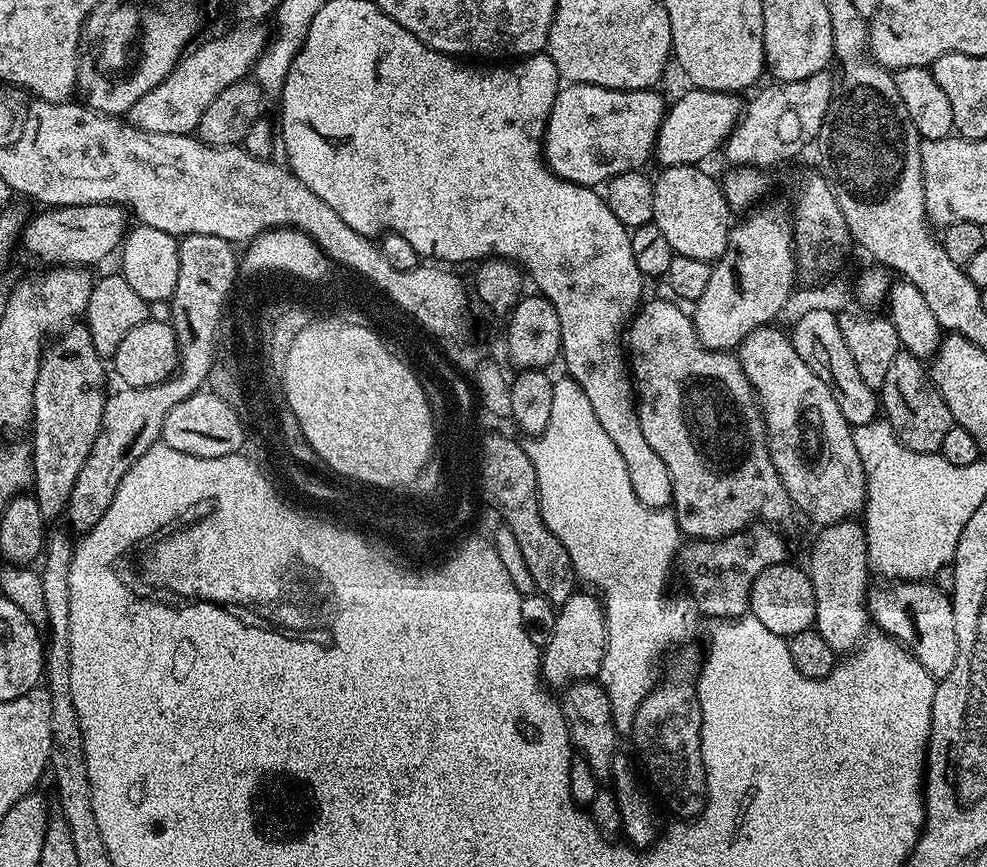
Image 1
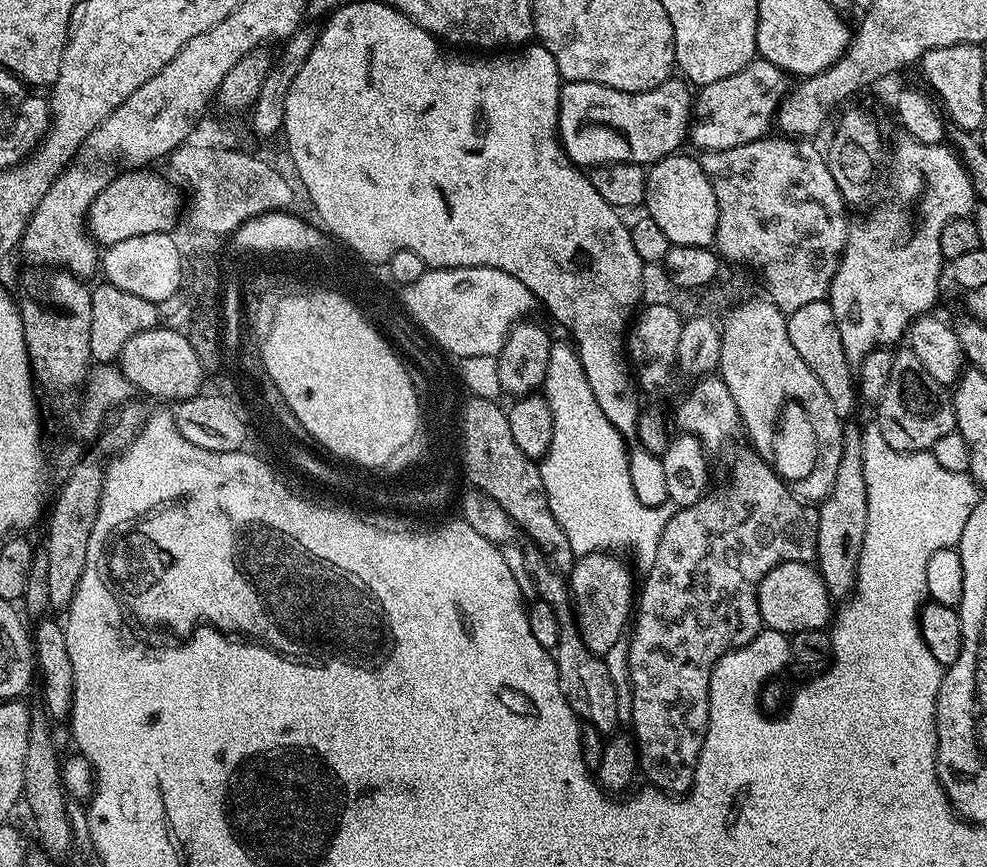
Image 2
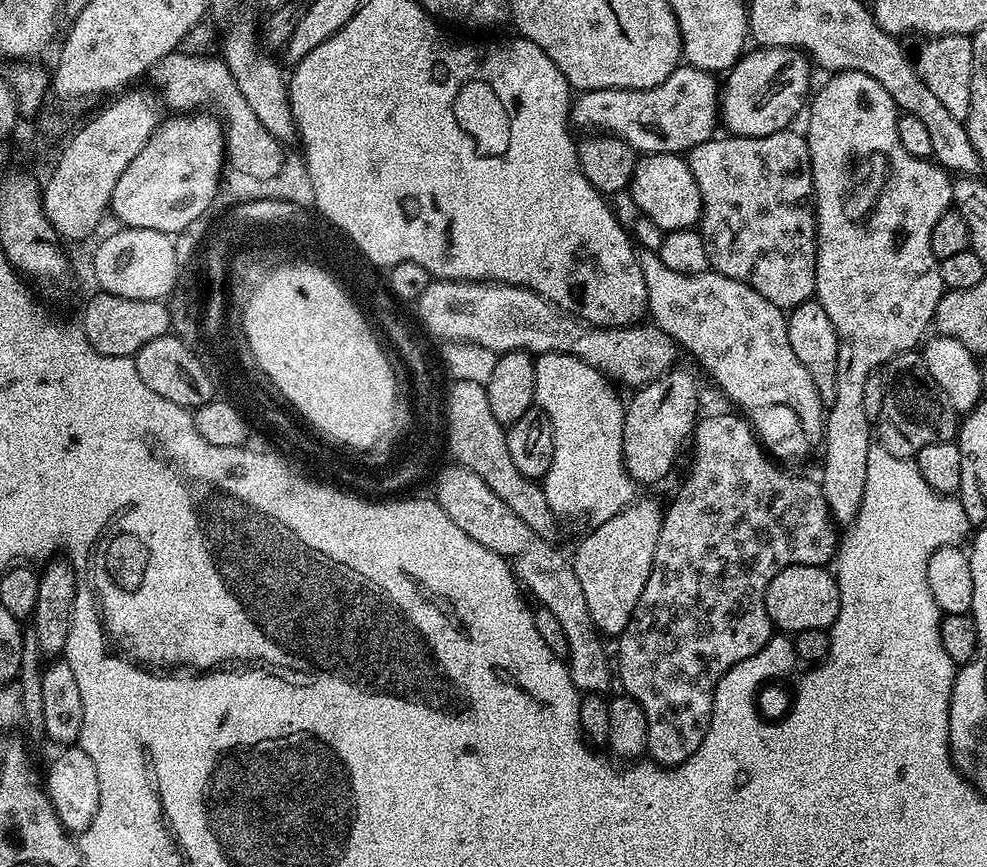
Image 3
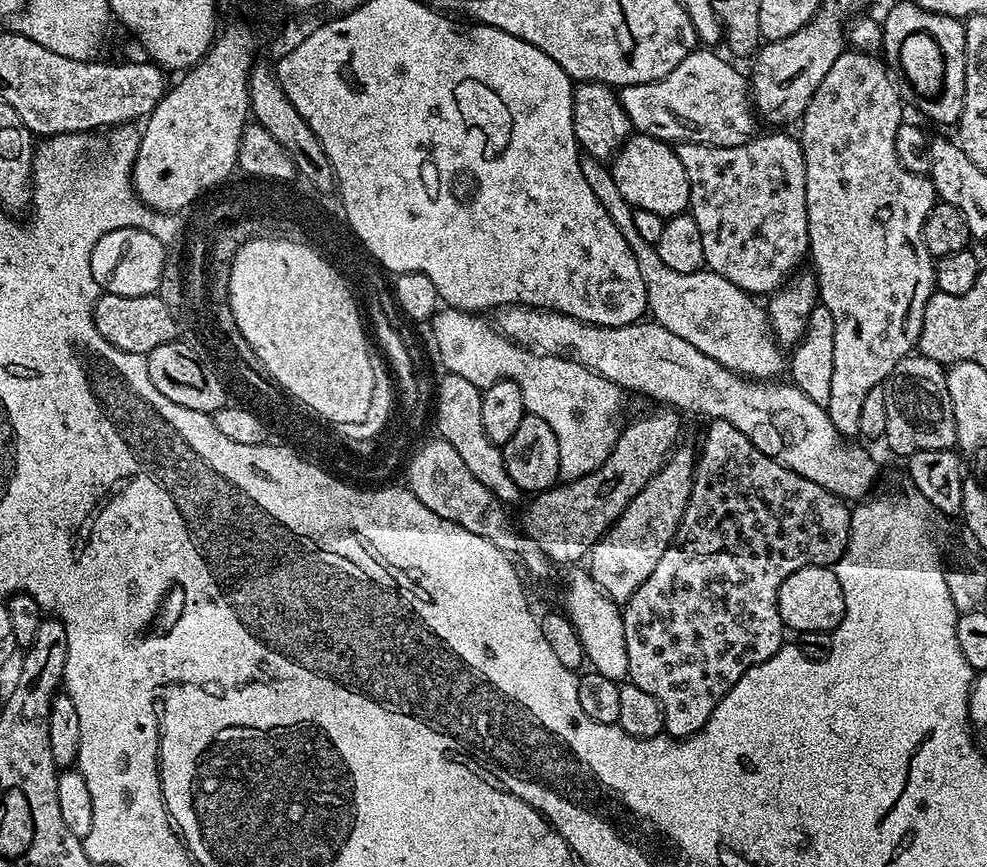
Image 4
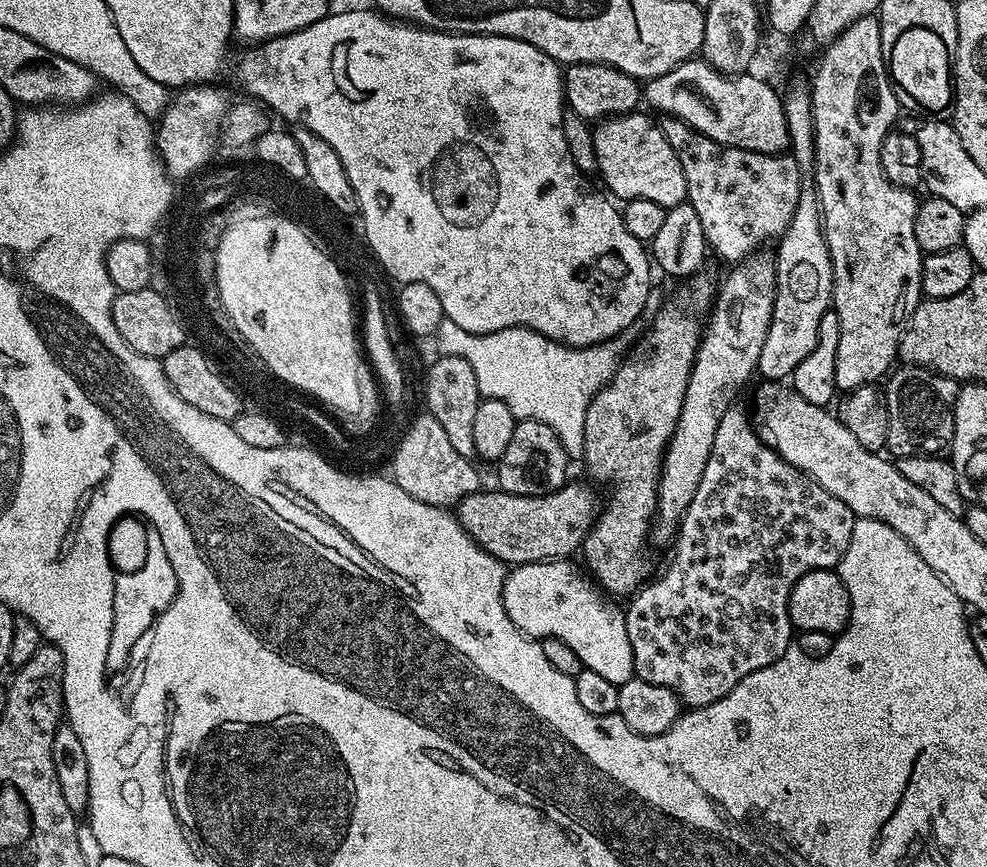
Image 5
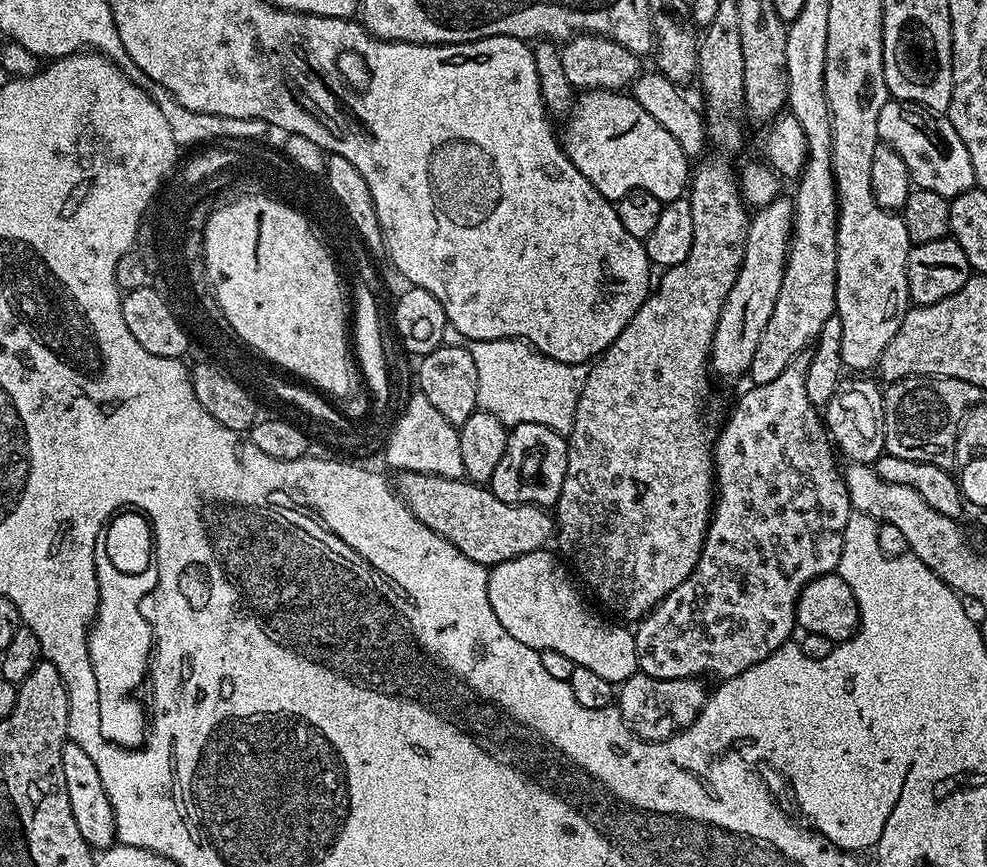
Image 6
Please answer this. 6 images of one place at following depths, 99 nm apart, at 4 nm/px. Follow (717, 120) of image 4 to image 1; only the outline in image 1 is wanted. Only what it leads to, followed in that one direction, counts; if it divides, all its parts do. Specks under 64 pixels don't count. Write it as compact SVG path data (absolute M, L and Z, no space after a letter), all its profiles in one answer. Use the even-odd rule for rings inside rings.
M568 84L561 87L552 113L548 115L548 127L544 130L544 162L548 169L563 180L589 186L600 186L623 172L643 169L644 163L653 159L658 130L666 111L666 100L658 93L656 90L623 92L593 84Z

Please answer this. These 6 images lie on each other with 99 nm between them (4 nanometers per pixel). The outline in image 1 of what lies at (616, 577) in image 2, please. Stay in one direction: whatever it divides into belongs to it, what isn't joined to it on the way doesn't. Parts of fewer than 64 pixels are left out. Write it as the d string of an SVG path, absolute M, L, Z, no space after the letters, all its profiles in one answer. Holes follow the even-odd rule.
M578 590L573 596L566 598L566 602L559 605L556 613L554 634L550 634L550 642L542 649L542 675L545 685L563 690L577 680L599 677L607 641L608 627L601 597L588 590Z

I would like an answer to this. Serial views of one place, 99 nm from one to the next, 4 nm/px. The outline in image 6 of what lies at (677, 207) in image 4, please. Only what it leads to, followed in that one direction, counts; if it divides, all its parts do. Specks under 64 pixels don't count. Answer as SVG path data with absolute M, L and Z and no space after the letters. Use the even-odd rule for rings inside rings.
M581 91L568 122L564 136L562 132L564 153L598 194L613 202L634 190L646 190L646 194L665 202L685 195L690 184L690 158L631 94Z

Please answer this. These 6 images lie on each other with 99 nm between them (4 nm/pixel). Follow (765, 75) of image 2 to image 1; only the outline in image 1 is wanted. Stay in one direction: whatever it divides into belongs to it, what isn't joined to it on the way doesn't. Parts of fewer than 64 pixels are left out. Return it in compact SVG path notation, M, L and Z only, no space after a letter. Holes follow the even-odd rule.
M689 87L676 101L667 105L664 121L656 139L655 163L669 168L679 164L703 165L707 156L723 149L728 136L740 120L742 100L734 92L711 92L701 88Z

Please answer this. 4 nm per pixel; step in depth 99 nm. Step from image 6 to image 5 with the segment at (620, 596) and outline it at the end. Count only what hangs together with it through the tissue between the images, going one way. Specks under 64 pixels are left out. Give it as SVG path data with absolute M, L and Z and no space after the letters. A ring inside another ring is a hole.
M697 274L687 281L688 300L676 300L673 304L666 305L653 318L648 333L641 340L639 337L638 347L621 363L620 369L608 381L608 385L592 399L590 410L586 412L586 442L582 463L588 467L589 474L598 483L612 487L612 497L605 504L603 501L596 521L586 534L582 545L585 560L583 563L597 585L616 598L631 597L639 592L653 575L652 564L644 557L644 543L647 542L648 536L650 540L650 533L654 528L656 491L660 485L664 452L676 429L678 414L682 414L686 386L690 382L696 352L700 349L702 324L695 320L695 316L713 307L714 297L718 292L717 285L712 285L711 278L704 275Z

